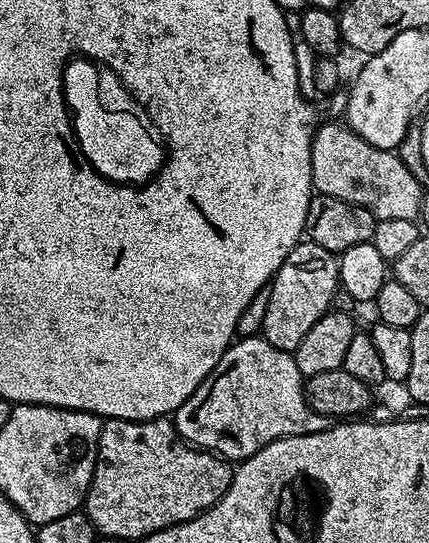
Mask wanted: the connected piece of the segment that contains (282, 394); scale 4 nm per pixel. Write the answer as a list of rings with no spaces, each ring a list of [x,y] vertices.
[[[262,334],[245,336],[236,339],[221,354],[221,362],[213,366],[213,370],[185,398],[181,407],[173,413],[173,423],[182,440],[201,448],[205,452],[213,452],[228,462],[242,462],[249,459],[257,450],[269,446],[269,442],[277,442],[281,438],[300,436],[301,434],[317,434],[330,428],[333,420],[330,416],[317,414],[309,406],[303,393],[304,381],[293,374],[292,353],[277,350]]]

